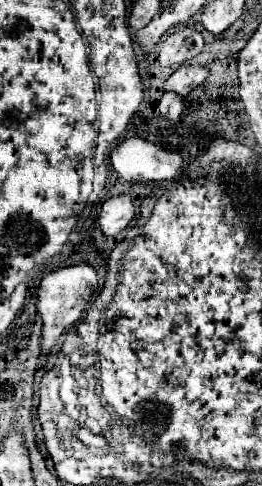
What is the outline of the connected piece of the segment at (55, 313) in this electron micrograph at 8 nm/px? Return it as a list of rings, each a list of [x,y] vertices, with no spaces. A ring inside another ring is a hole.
[[[79,263],[79,265],[73,265],[73,267],[63,267],[63,269],[53,271],[53,273],[45,275],[41,279],[39,293],[37,293],[37,313],[41,315],[41,321],[43,321],[43,331],[41,331],[43,347],[41,347],[39,363],[35,367],[37,371],[47,367],[47,359],[49,359],[53,347],[57,345],[59,337],[79,321],[87,301],[91,299],[93,291],[97,289],[97,283],[99,283],[97,273],[87,263]]]

